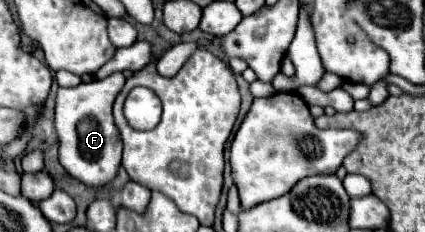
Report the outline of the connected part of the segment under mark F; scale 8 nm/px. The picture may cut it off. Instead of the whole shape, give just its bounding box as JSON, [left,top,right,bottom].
[56,74,124,186]

